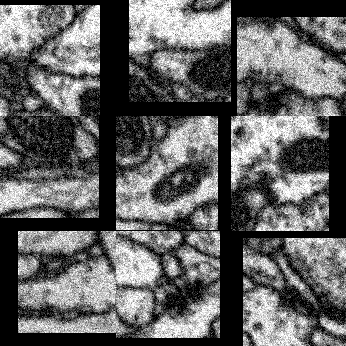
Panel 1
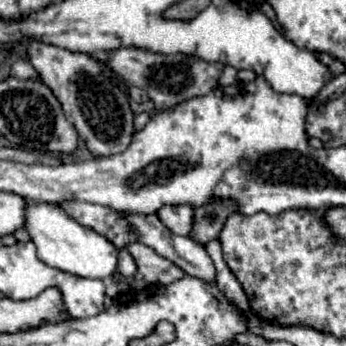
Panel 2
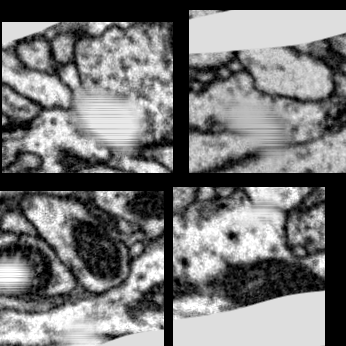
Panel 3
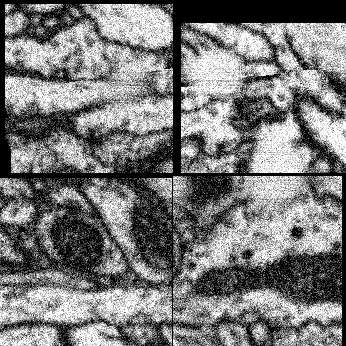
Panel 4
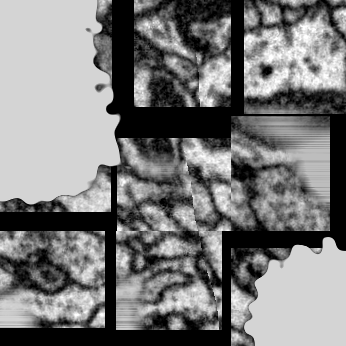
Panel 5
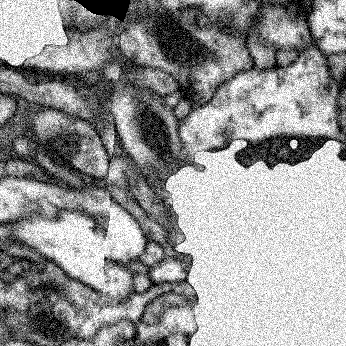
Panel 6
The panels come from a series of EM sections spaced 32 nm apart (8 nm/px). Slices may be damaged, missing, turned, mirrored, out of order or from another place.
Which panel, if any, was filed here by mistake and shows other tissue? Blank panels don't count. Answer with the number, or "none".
none

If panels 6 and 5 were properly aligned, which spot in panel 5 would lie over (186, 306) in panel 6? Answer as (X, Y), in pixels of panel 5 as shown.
(183, 283)

